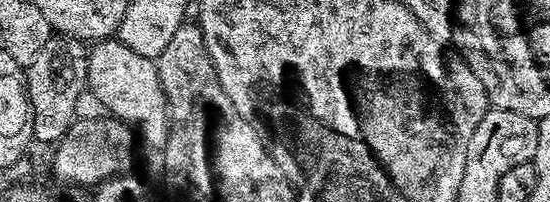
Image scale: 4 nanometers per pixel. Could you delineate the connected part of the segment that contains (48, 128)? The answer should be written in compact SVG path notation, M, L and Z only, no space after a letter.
M55 34L45 44L45 48L41 48L41 52L37 52L37 56L33 59L33 64L25 67L25 81L27 84L27 95L31 101L33 108L33 132L35 133L34 141L58 143L67 131L71 129L76 121L75 109L79 106L79 97L85 94L87 90L87 55L88 47L80 42L77 38L71 38L68 34Z

